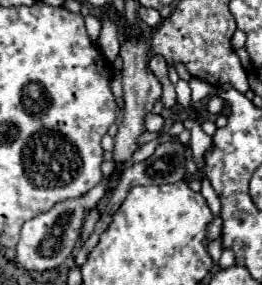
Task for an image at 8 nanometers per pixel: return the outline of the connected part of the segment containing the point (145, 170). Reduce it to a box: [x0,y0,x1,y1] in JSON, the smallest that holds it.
[75,140,189,268]

